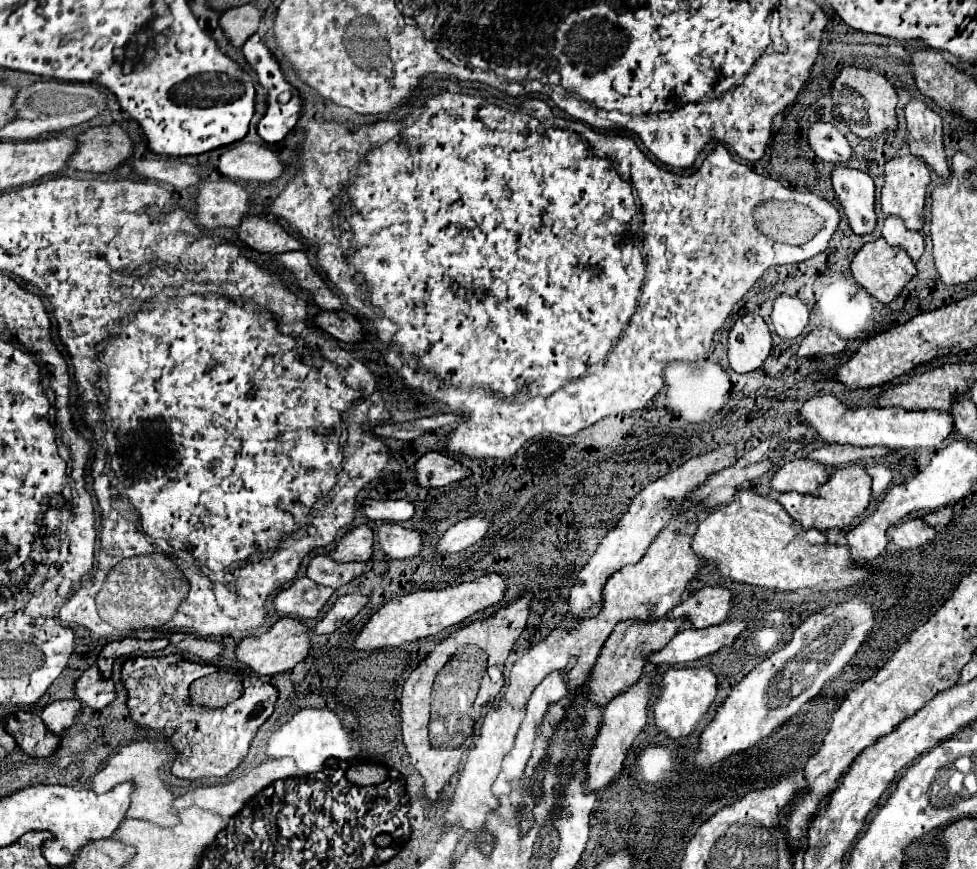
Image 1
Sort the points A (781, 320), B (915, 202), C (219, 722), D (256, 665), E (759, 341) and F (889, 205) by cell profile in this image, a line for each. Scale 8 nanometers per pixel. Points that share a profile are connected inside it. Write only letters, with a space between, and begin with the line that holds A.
A
B F
C
D
E

